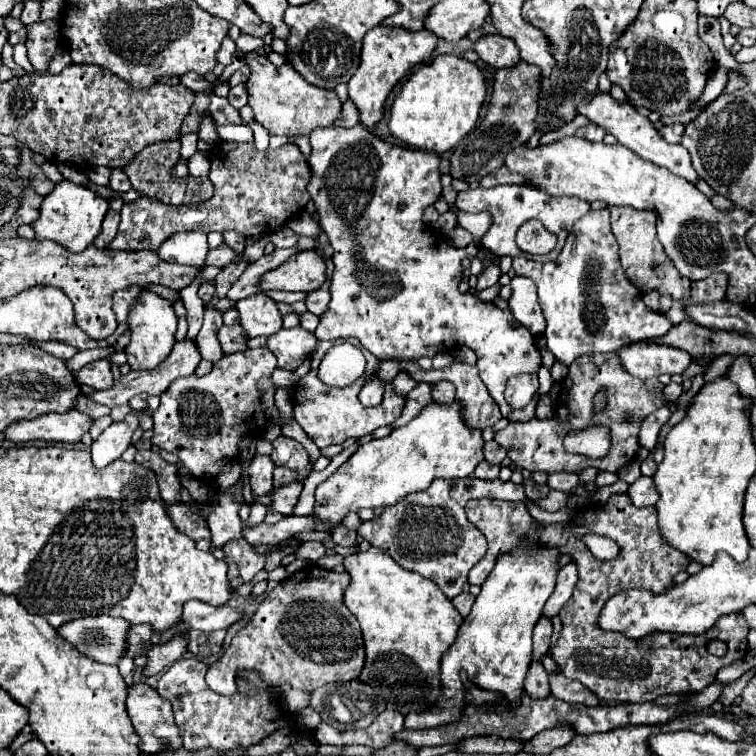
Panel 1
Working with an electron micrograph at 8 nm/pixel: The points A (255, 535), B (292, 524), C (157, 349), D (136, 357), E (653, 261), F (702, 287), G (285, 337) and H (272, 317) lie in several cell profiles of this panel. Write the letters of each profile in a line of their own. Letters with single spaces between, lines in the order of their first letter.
A B
C D
E
F
G
H

